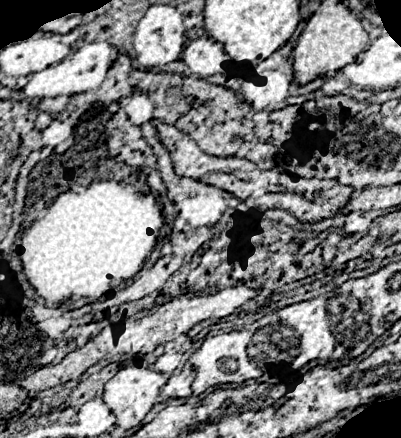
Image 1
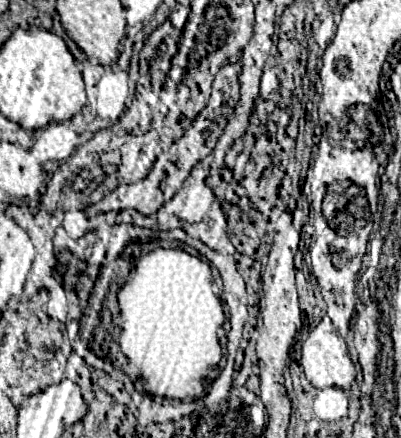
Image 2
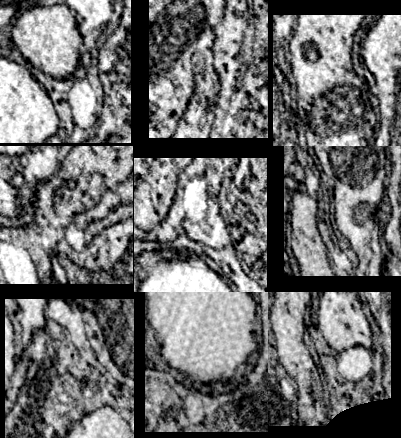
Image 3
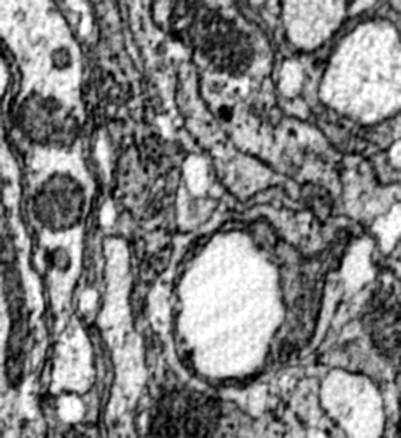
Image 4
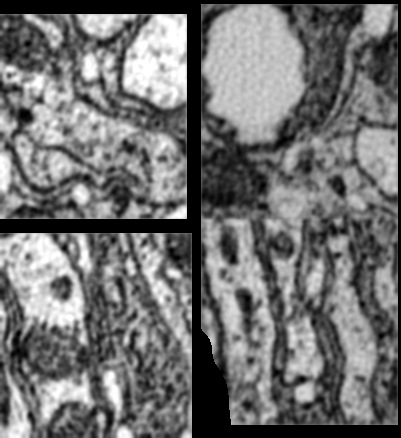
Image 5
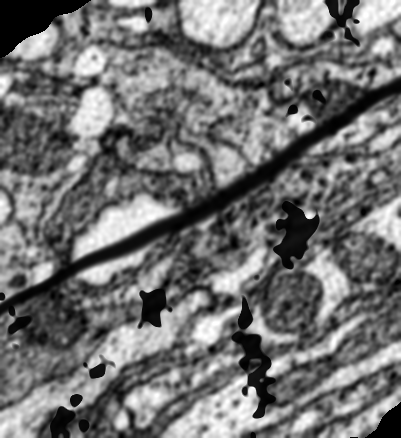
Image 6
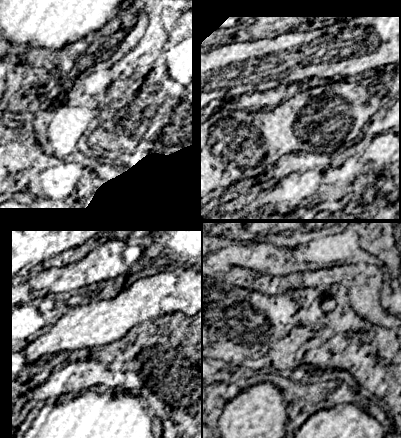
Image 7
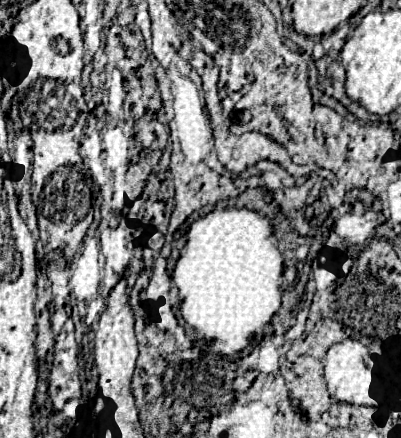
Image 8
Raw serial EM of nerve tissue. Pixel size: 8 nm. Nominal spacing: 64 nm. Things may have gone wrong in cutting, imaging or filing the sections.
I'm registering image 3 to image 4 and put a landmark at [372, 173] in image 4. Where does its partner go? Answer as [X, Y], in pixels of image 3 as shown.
[21, 201]

